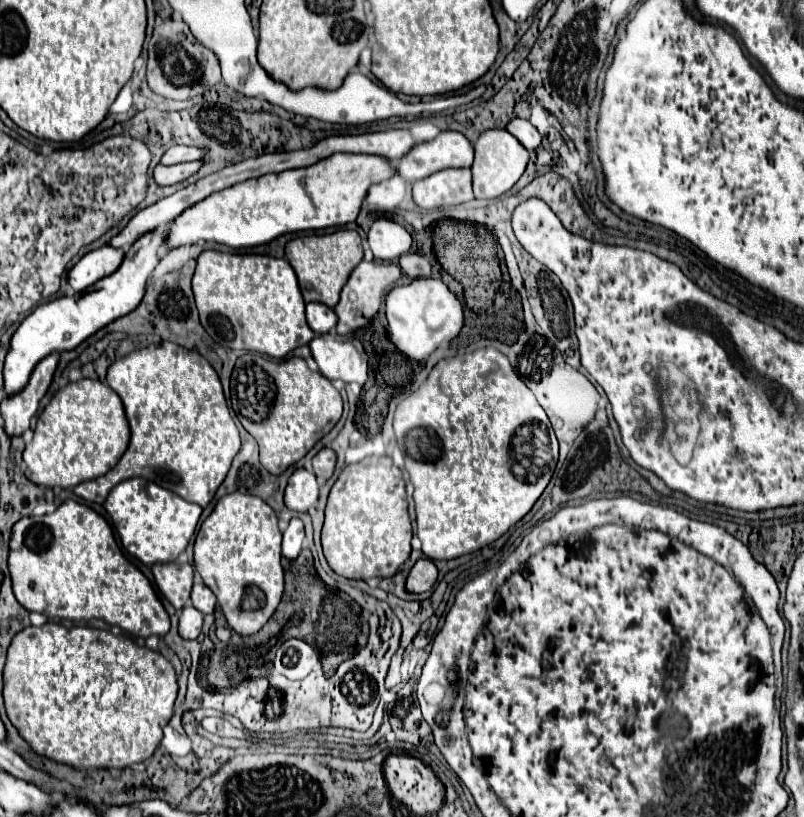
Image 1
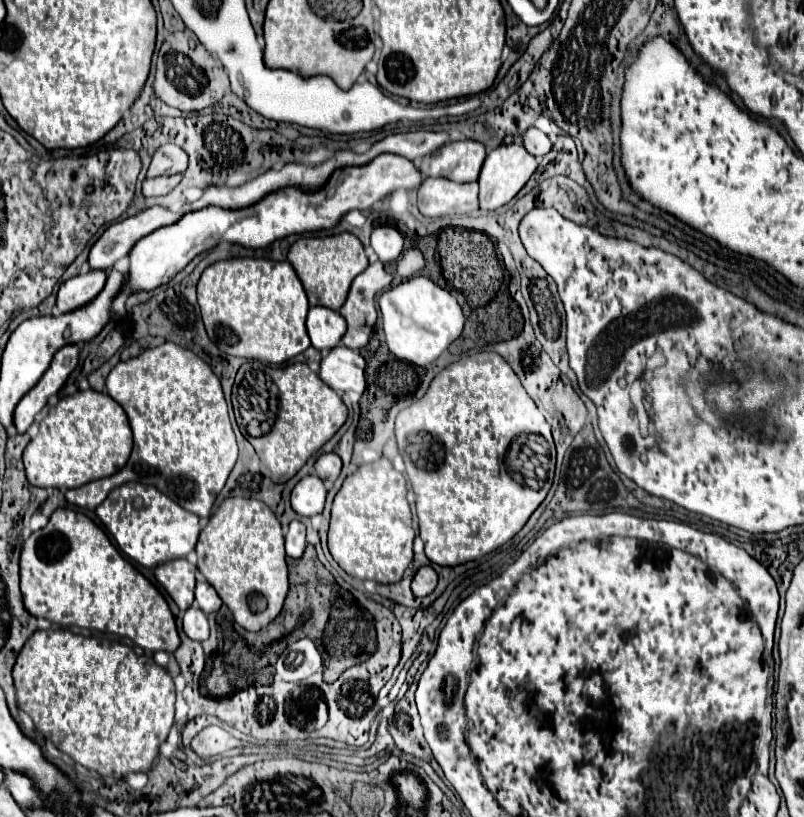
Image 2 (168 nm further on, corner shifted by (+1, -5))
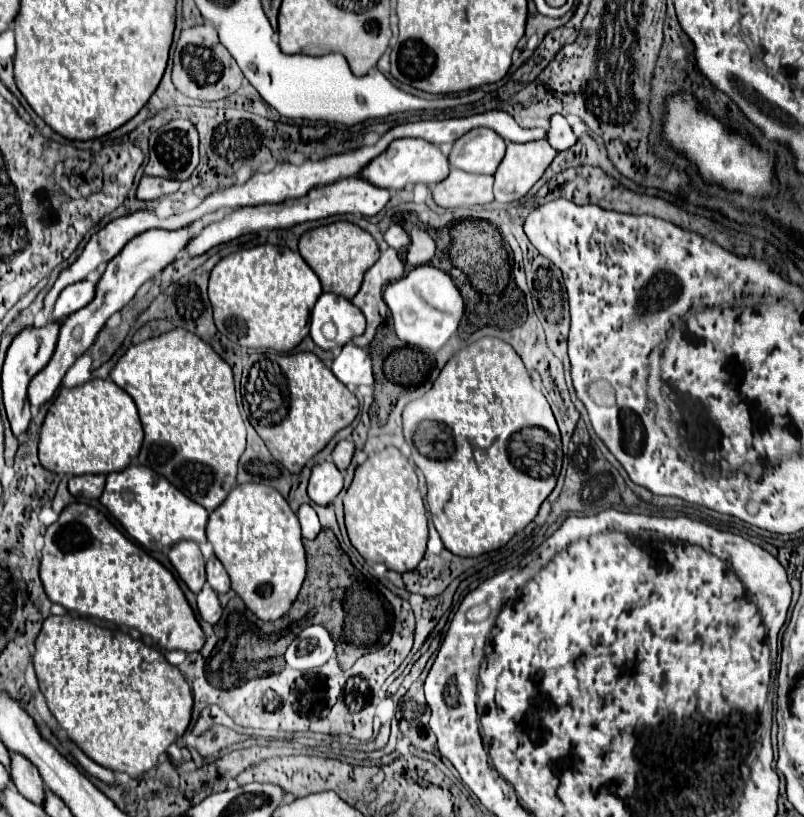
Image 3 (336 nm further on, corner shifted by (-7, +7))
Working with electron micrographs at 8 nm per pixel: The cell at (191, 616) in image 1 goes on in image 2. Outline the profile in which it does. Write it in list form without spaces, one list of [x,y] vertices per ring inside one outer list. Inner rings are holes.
[[[188,608],[184,612],[184,632],[192,638],[192,640],[206,640],[208,638],[208,620],[206,614],[200,608]]]

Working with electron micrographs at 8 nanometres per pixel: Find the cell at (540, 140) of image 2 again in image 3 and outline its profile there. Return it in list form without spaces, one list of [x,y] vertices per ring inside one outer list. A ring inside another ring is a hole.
[[[554,114],[554,116],[550,118],[550,128],[548,128],[546,140],[548,140],[548,144],[554,146],[558,152],[560,152],[560,150],[568,150],[570,146],[576,144],[576,136],[574,136],[572,128],[568,126],[566,118],[560,116],[560,114]]]

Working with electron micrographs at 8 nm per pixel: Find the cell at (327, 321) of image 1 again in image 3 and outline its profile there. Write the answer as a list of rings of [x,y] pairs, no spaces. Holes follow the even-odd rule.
[[[322,294],[312,310],[310,318],[310,336],[322,350],[336,350],[350,342],[354,336],[362,334],[366,320],[362,312],[346,298],[338,294]],[[332,322],[336,326],[334,340],[328,340],[322,334],[322,326]]]

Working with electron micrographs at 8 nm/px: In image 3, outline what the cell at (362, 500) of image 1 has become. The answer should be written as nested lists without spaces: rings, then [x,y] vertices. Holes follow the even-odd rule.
[[[388,446],[382,452],[368,456],[368,460],[356,468],[354,480],[344,496],[344,520],[352,546],[360,552],[360,556],[366,562],[380,562],[394,572],[410,572],[418,566],[418,562],[426,552],[428,520],[418,490],[418,476],[414,472],[414,466],[408,462],[406,456],[402,456],[398,448]]]

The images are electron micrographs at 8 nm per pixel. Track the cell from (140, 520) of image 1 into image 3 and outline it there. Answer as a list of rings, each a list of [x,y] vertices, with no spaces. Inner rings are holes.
[[[130,464],[122,472],[108,474],[100,502],[122,524],[122,528],[150,552],[160,552],[164,548],[174,546],[180,540],[206,542],[206,508],[186,498],[162,474],[156,474],[146,466]]]

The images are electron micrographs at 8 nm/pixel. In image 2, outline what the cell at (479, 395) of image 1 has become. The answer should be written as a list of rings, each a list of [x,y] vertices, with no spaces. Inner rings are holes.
[[[478,352],[470,358],[446,366],[432,380],[426,396],[398,414],[398,450],[404,456],[406,474],[416,494],[420,538],[424,540],[426,556],[430,558],[430,562],[440,566],[456,566],[478,560],[484,554],[506,544],[522,530],[522,526],[542,504],[552,486],[556,450],[554,446],[550,446],[554,444],[554,440],[550,438],[552,436],[548,422],[536,408],[534,400],[522,388],[516,372],[506,360],[502,360],[502,356],[492,352]]]

